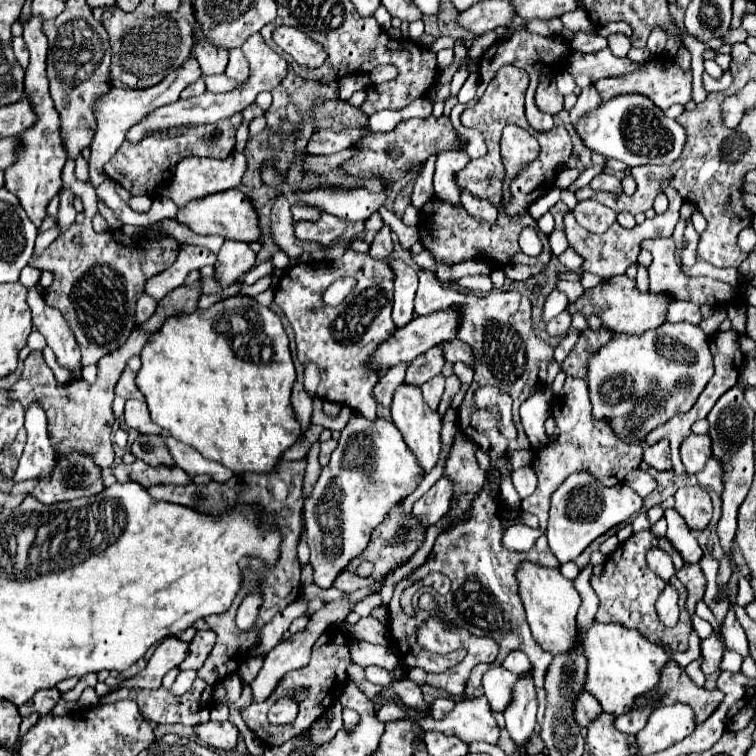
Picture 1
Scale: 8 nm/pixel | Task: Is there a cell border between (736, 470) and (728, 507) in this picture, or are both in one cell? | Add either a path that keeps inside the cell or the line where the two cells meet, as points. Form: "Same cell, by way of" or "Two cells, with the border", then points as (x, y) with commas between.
Same cell, by way of (730, 489)

